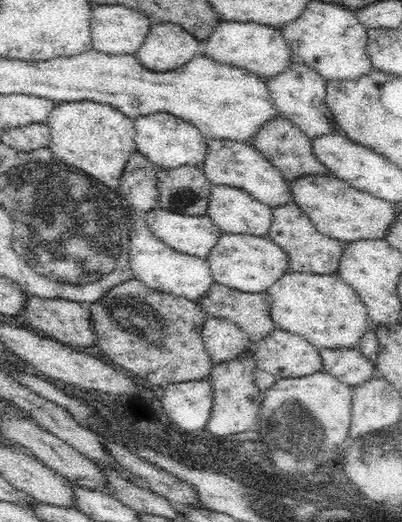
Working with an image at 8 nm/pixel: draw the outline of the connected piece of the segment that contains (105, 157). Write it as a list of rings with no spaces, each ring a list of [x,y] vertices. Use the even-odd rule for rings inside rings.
[[[92,101],[66,102],[51,110],[46,124],[50,128],[51,138],[49,149],[53,152],[54,160],[65,163],[70,168],[85,172],[92,179],[111,189],[116,194],[116,197],[120,199],[122,209],[131,226],[133,213],[137,211],[130,203],[125,201],[124,196],[121,194],[120,186],[126,162],[128,162],[128,158],[130,158],[132,152],[135,151],[135,119],[128,118],[125,114],[122,114],[119,110],[108,104],[100,104],[99,102]]]

